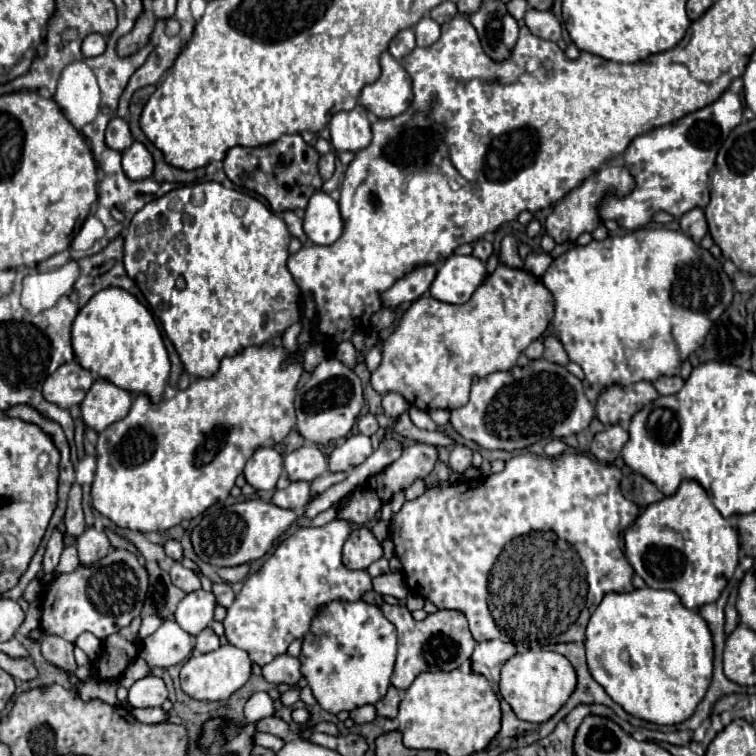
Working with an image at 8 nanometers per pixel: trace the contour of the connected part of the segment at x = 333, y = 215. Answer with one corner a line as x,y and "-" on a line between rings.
316,191
306,207
304,233
316,245
332,245
342,235
338,203
324,191

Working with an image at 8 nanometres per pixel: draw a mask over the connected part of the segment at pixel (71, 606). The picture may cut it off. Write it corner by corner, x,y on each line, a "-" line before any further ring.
112,549
94,567
78,567
72,573
64,573
44,589
40,629
46,635
58,635
66,641
76,641
84,631
94,633
98,639
106,639
140,615
146,591
148,573
138,563
138,557
130,551

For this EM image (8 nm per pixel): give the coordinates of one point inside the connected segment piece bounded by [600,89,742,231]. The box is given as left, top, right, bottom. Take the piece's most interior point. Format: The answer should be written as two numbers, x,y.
671,164

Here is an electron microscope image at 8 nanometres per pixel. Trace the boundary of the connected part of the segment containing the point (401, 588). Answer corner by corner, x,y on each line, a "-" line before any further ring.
386,573
372,579
372,583
374,583
374,591
380,595
392,595
396,599
406,599
408,595
408,587
404,583
402,573

